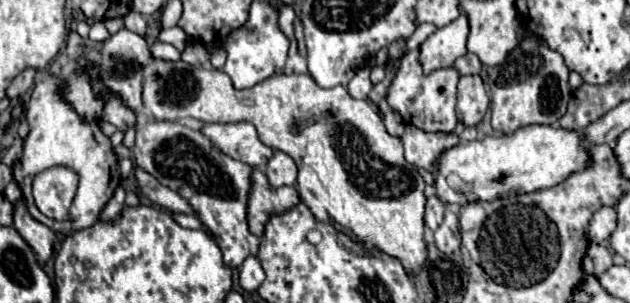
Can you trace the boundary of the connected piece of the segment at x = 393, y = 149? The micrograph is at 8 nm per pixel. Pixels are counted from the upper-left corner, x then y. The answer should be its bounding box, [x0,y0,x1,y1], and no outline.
[100,28,426,274]

